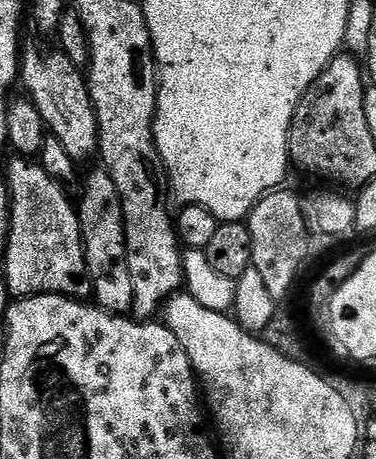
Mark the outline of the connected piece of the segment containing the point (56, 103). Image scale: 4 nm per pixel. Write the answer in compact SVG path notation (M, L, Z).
M32 51L18 63L18 79L29 91L36 112L42 117L47 134L56 139L65 153L75 161L97 154L100 134L96 114L90 101L86 79L64 53L47 55L44 51Z

